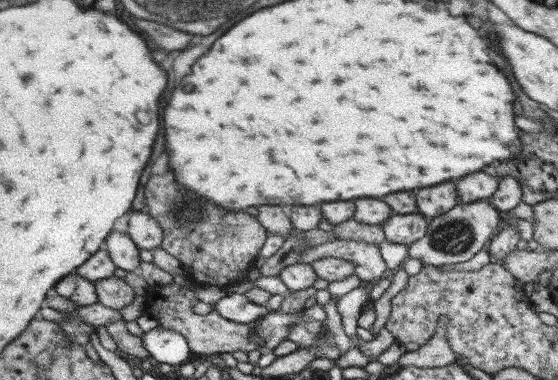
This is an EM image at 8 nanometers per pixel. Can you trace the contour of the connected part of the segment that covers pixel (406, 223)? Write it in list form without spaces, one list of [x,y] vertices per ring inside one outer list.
[[[417,212],[405,215],[392,215],[380,226],[384,240],[395,244],[409,245],[419,240],[427,229],[428,219]]]

